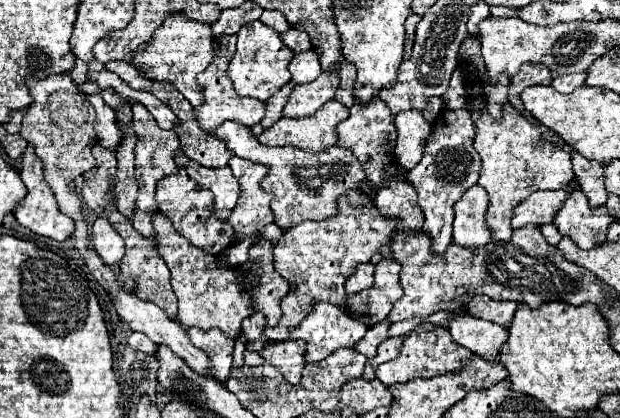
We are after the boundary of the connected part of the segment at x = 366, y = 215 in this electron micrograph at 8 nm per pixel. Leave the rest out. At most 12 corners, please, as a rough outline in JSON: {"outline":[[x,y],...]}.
{"outline":[[352,190],[338,214],[284,232],[274,266],[296,292],[268,340],[314,302],[346,310],[344,280],[390,244],[394,218]]}

